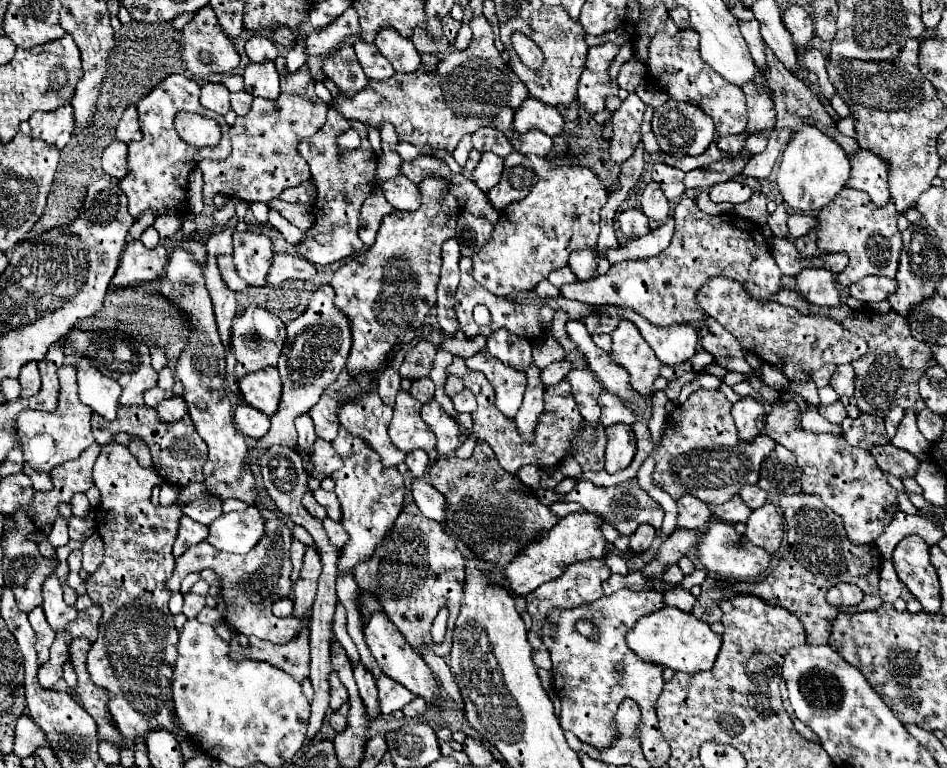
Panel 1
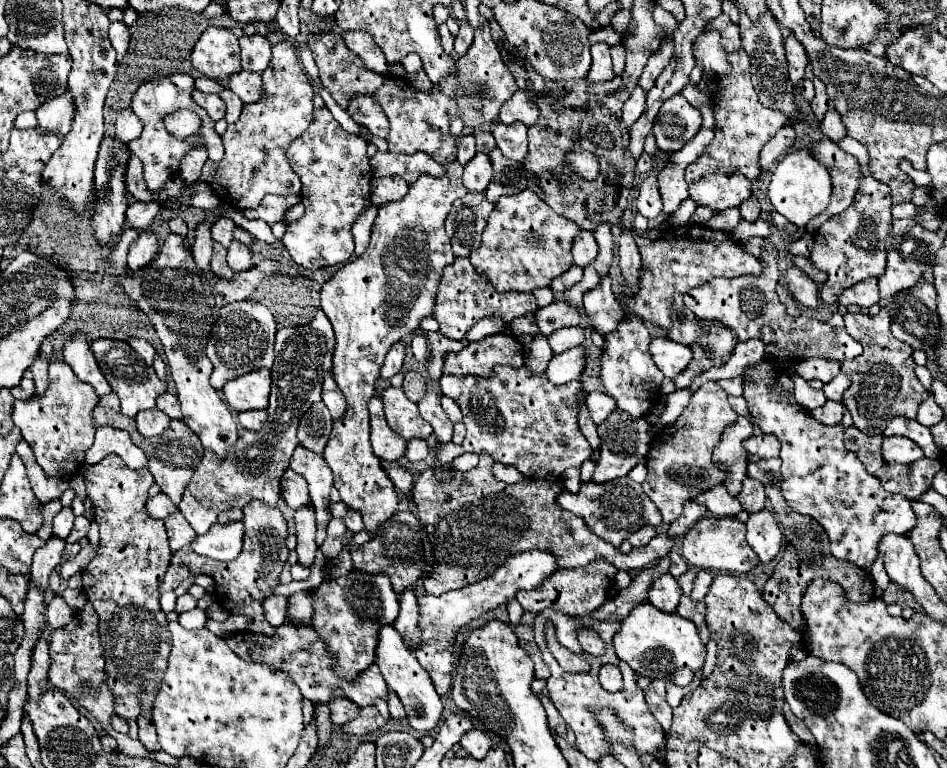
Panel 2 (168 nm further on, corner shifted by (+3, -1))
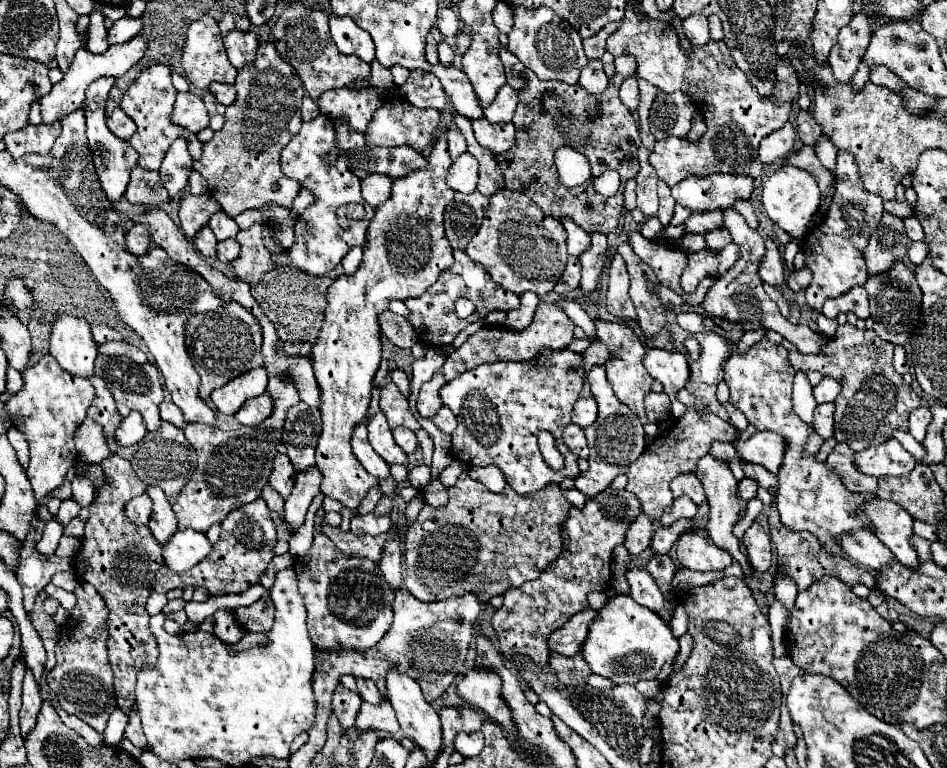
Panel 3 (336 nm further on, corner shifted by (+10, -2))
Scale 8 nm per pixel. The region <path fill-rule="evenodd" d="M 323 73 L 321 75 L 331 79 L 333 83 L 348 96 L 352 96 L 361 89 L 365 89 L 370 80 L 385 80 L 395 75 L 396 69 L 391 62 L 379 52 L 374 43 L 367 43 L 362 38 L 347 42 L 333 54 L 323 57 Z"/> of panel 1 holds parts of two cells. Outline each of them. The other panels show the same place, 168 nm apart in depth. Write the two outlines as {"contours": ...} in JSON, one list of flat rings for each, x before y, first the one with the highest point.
{"contours":[[[362,38,353,39,357,60,363,73,369,80,385,80,395,75,396,69,391,62,379,52,374,43,367,43]],[[351,42,344,43,337,52,323,57,322,61,325,63,321,75,331,79,338,89,348,93,348,96,365,89,370,83,363,73]]]}

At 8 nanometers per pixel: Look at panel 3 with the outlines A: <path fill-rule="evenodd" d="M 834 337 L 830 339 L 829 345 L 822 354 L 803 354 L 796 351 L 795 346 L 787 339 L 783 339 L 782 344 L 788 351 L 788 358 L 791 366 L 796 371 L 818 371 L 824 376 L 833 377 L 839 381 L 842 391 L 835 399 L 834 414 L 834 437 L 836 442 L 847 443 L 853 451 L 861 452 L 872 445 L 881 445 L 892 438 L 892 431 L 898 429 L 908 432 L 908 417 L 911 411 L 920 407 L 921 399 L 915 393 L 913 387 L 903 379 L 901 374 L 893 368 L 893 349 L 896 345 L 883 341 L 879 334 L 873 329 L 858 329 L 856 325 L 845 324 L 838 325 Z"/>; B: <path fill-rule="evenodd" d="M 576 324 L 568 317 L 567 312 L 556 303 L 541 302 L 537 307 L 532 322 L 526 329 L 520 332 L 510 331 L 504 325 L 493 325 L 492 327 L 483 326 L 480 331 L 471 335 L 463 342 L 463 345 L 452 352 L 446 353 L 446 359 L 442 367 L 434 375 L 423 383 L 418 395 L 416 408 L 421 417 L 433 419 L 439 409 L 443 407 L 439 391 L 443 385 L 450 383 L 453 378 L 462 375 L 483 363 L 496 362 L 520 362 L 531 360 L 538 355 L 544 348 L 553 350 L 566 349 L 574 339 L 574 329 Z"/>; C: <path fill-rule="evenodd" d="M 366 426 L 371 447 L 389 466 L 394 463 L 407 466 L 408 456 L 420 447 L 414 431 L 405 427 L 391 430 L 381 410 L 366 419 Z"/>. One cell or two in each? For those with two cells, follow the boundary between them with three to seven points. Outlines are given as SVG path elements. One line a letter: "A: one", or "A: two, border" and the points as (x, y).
A: one
B: one
C: two, border (392, 430), (394, 442), (407, 456)

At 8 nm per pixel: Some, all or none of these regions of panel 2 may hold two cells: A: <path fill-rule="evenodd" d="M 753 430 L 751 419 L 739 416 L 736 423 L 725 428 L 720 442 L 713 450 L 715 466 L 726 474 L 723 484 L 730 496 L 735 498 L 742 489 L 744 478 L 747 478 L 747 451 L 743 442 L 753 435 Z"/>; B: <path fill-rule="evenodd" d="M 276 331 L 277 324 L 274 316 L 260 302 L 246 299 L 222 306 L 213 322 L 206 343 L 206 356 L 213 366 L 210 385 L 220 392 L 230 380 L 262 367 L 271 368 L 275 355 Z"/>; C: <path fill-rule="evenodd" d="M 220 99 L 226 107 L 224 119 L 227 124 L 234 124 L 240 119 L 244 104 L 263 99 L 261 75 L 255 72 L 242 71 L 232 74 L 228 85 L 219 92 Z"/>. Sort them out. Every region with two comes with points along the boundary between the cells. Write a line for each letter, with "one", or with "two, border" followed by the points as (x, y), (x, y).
A: one
B: one
C: two, border (226, 85), (235, 93), (244, 103)

